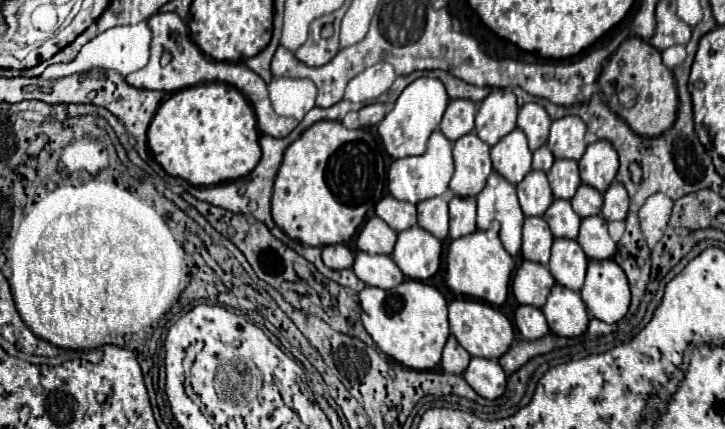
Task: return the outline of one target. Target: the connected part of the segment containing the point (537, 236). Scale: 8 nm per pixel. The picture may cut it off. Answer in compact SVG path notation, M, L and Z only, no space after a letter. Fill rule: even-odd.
M528 216L522 228L522 256L526 260L534 260L540 264L548 264L552 232L542 216Z

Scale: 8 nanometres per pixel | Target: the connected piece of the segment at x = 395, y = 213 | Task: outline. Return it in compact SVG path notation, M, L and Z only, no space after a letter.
M386 196L376 204L376 214L396 232L412 228L416 224L416 206L410 202L396 200L394 196Z

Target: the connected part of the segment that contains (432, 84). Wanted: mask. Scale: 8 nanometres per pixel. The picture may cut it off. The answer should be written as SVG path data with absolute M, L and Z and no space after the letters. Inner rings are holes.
M422 76L422 78L416 78L412 84L408 84L402 90L402 94L398 96L394 108L378 124L378 134L382 136L386 152L392 158L420 156L426 150L428 136L438 128L448 102L450 102L450 98L446 94L446 88L438 78Z

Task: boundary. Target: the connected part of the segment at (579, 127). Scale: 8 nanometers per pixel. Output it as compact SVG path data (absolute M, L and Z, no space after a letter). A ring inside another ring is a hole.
M564 116L552 122L548 148L554 158L580 160L586 150L586 124L578 116Z

